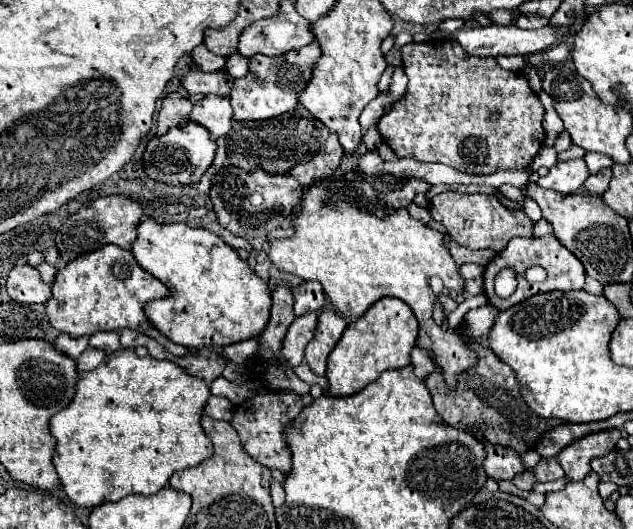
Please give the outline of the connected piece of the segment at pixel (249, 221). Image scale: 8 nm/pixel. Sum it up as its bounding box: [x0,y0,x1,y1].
[210,166,304,250]

